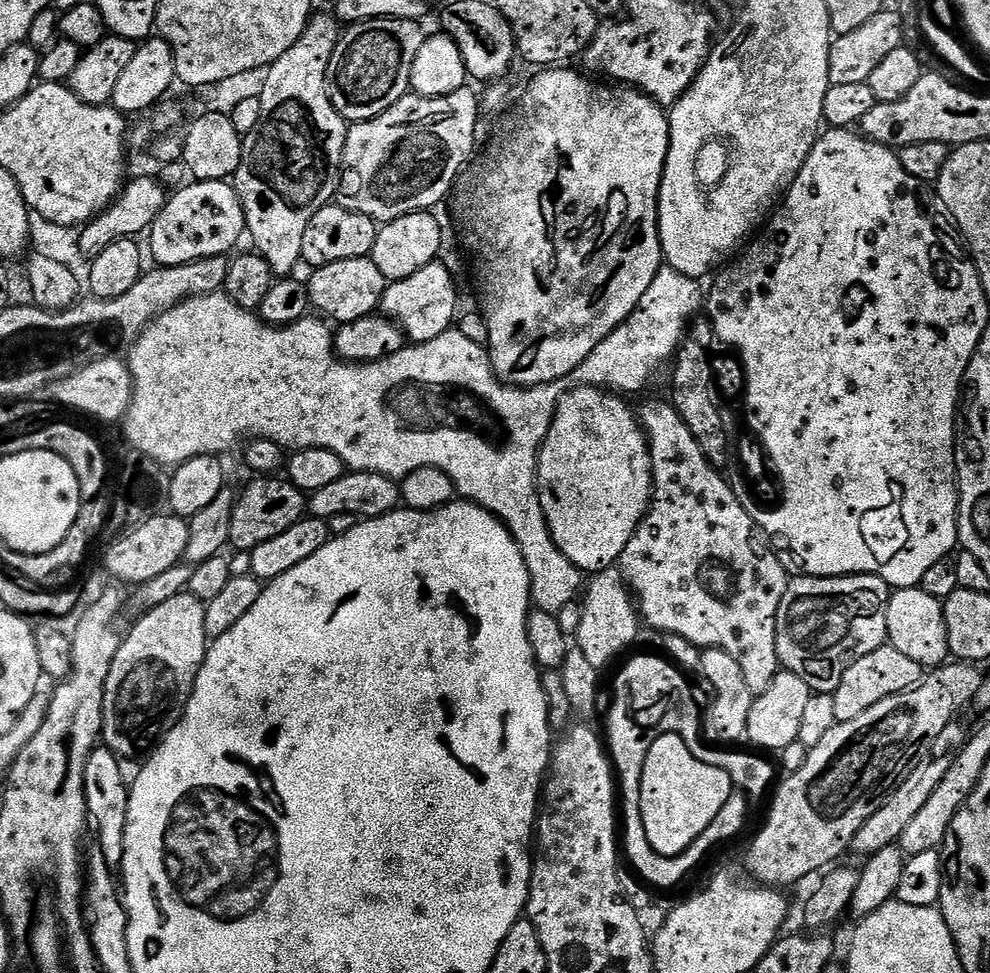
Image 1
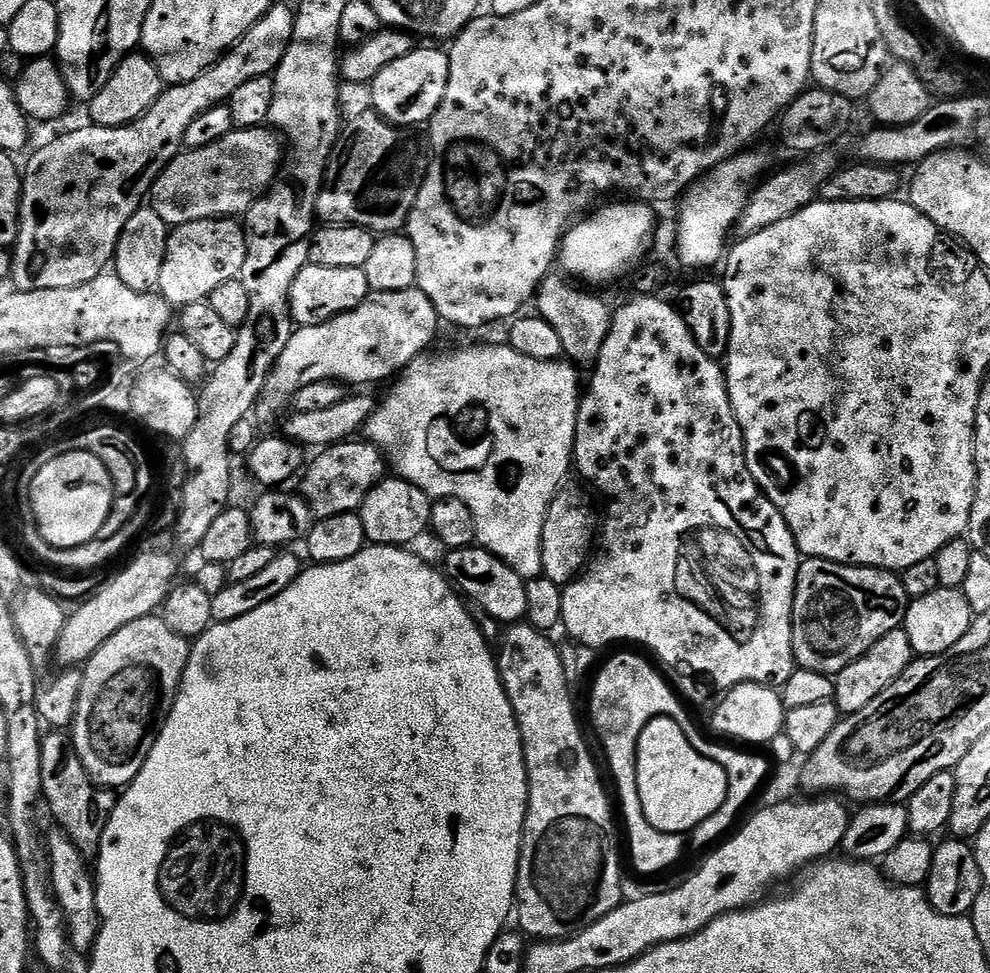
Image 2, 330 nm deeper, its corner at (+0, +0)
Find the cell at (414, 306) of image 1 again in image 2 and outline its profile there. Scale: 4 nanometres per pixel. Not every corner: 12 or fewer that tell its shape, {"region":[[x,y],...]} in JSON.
{"region":[[420,288],[369,291],[297,327],[256,402],[279,421],[310,382],[391,381],[442,321]]}

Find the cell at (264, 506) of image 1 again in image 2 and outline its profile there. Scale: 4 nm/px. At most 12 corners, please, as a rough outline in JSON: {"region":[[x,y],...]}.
{"region":[[360,438],[323,449],[299,495],[316,520],[357,511],[389,471]]}

